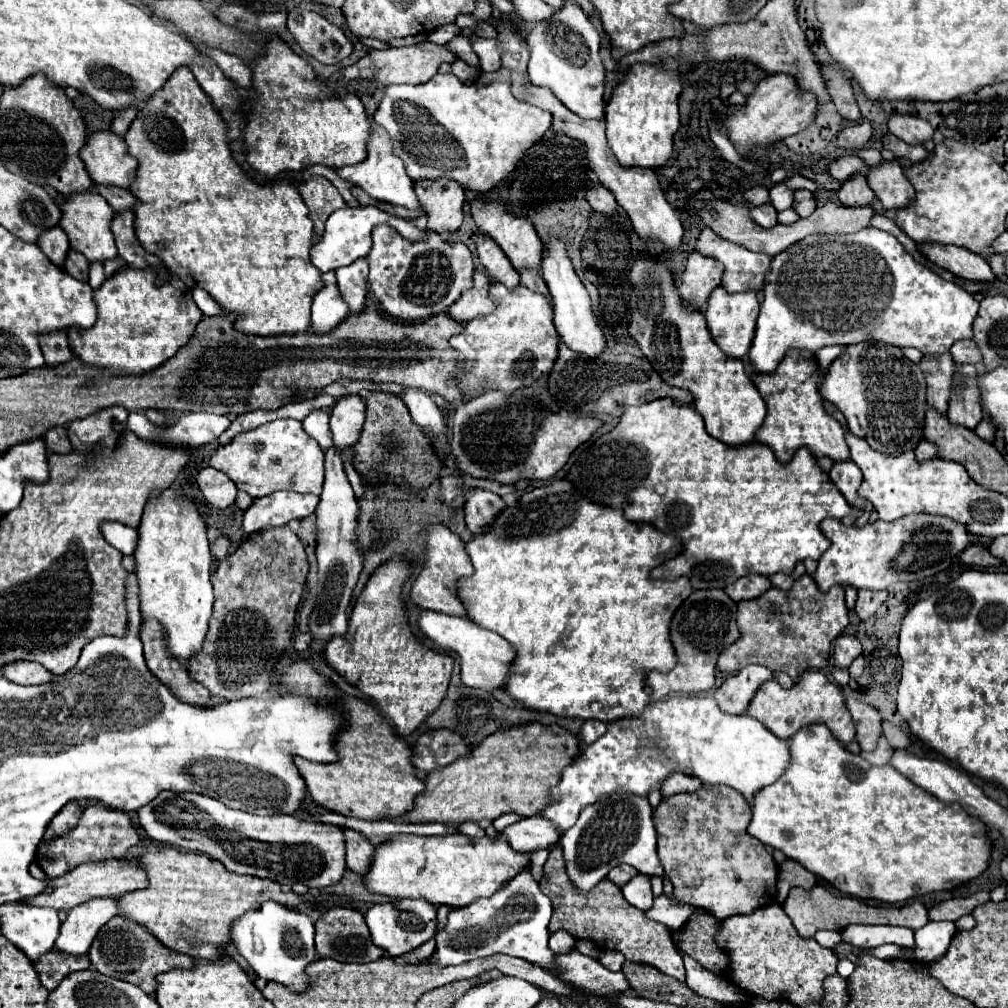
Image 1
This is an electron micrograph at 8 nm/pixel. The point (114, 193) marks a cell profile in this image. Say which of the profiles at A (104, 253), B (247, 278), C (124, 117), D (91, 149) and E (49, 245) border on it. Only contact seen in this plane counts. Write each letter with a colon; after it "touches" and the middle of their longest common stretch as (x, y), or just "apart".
A: touches (105, 199)
B: touches (134, 197)
C: apart
D: touches (110, 185)
E: apart

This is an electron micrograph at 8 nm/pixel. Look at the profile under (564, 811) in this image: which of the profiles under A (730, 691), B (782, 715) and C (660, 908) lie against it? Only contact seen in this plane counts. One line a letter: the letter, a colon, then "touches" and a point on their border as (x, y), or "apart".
A: touches (723, 710)
B: touches (765, 726)
C: apart

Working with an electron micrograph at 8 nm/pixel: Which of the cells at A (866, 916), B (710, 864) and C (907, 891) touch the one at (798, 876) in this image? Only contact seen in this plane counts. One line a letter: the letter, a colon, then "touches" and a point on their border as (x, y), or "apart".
A: touches (798, 886)
B: touches (776, 882)
C: touches (804, 867)

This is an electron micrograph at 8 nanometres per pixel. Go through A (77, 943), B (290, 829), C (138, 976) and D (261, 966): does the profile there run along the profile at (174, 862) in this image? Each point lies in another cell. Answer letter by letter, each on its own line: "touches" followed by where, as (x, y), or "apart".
A: touches (118, 905)
B: touches (227, 868)
C: touches (158, 938)
D: touches (258, 907)

